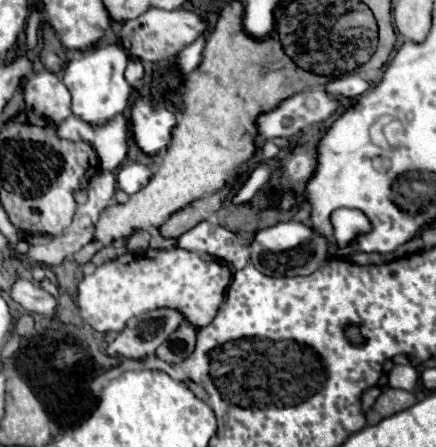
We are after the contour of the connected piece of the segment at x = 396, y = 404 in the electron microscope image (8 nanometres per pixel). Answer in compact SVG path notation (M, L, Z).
M385 388L383 394L377 398L375 406L369 410L367 422L377 424L377 420L383 420L385 416L391 416L393 412L401 412L401 408L409 408L417 402L413 392L407 390L395 390L395 388Z

